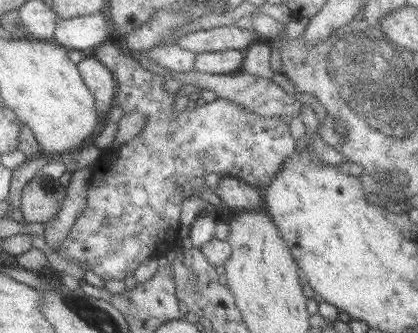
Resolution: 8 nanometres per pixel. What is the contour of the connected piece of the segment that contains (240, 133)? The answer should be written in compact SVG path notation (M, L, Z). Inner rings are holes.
M109 40L101 44L99 47L95 48L93 56L97 61L100 61L105 68L109 68L115 76L117 82L118 95L116 96L116 103L114 106L118 106L119 109L127 112L138 112L139 114L145 116L147 119L143 129L138 132L136 136L133 136L129 142L125 144L120 144L116 146L114 150L105 150L102 152L98 160L93 166L93 171L88 181L88 187L86 192L86 207L83 212L78 216L76 225L71 231L71 234L63 240L62 248L58 249L58 253L64 260L68 259L72 262L78 263L78 266L84 271L84 265L91 270L95 275L100 276L104 281L110 278L115 278L123 280L125 276L132 275L133 271L137 268L138 264L141 264L142 260L145 258L158 258L164 256L166 252L176 247L176 234L179 230L180 223L178 221L179 211L181 203L186 198L191 198L193 195L197 195L197 190L203 190L207 187L203 184L203 176L205 173L213 172L219 176L229 175L230 177L235 177L240 181L245 181L247 184L253 187L262 188L267 186L268 182L274 177L274 174L280 169L280 166L289 160L289 156L295 151L297 141L293 140L289 132L289 127L286 122L279 117L264 117L256 115L254 112L245 110L241 105L234 103L231 99L227 100L221 97L217 97L212 102L204 103L202 106L196 105L191 111L187 111L186 107L184 111L181 111L179 115L171 115L171 107L175 96L171 93L167 93L163 89L163 84L165 79L161 75L155 75L151 71L141 67L133 56L121 54L116 42L114 40Z

